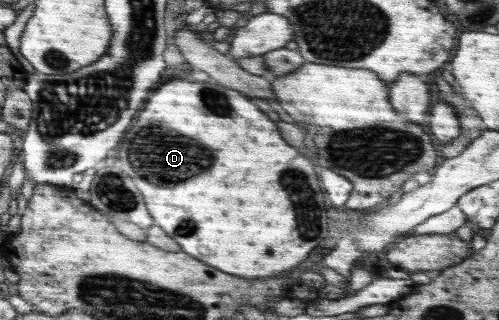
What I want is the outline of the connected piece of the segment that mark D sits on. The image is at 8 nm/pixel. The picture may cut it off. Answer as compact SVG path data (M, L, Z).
M210 79L203 82L186 82L186 80L172 80L166 82L162 88L158 88L154 92L154 96L148 100L146 108L140 112L138 120L132 124L132 128L126 132L120 150L118 150L118 158L122 162L122 170L134 180L136 188L142 192L144 200L146 200L146 208L154 218L154 224L160 226L176 244L180 244L180 248L226 272L226 274L234 274L234 276L246 276L246 278L258 278L258 276L274 276L280 272L286 272L298 264L302 260L306 260L308 252L312 252L314 246L318 246L320 238L326 238L328 234L328 220L326 220L326 202L324 202L324 192L318 186L319 176L316 176L314 166L310 164L308 158L300 156L296 148L288 146L276 124L246 96L242 96L236 90L224 88L216 81Z

